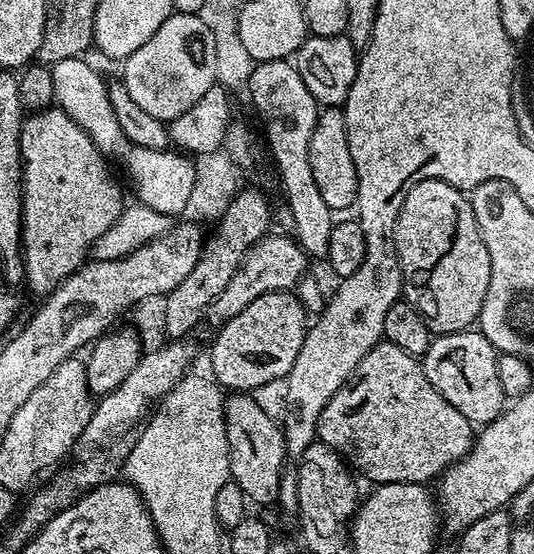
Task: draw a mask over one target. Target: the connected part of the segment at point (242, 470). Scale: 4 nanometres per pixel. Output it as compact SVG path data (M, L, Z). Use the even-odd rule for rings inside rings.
M234 393L226 399L226 432L230 477L251 504L271 503L278 498L282 472L287 466L286 446L279 420L274 419L250 393Z

